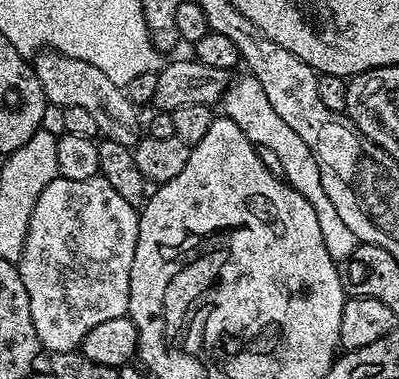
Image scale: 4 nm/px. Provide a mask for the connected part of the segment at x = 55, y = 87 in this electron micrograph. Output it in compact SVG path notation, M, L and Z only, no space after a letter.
M47 48L36 54L34 68L38 75L38 83L42 83L44 100L47 104L83 107L98 122L101 138L113 141L114 143L122 143L129 147L134 147L138 144L142 136L142 117L140 121L139 115L136 114L139 113L137 106L133 105L127 92L121 86L115 85L102 71L98 71L98 67L94 67L94 63L82 63L82 59L70 59L70 55L62 55Z

